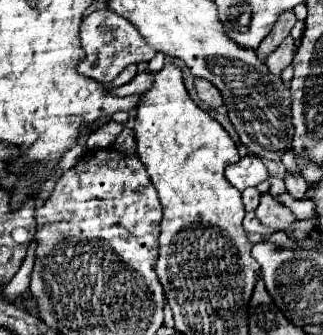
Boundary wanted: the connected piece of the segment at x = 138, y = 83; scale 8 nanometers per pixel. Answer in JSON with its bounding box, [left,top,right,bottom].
[110,71,150,95]

